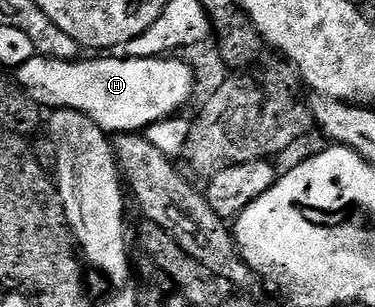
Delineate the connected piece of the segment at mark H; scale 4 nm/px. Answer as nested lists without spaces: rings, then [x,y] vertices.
[[[37,57],[26,61],[18,68],[18,82],[21,87],[27,91],[30,97],[34,97],[34,101],[40,104],[44,109],[63,109],[66,111],[81,111],[82,114],[88,115],[90,121],[94,121],[94,125],[98,125],[105,133],[140,133],[152,126],[156,122],[161,122],[164,119],[171,119],[180,111],[179,107],[189,106],[190,100],[193,98],[195,89],[195,75],[192,72],[190,65],[184,63],[180,57],[157,57],[155,59],[125,59],[117,57],[117,59],[108,59],[112,57],[87,57],[81,58],[79,61],[69,61],[66,59],[45,59]]]

